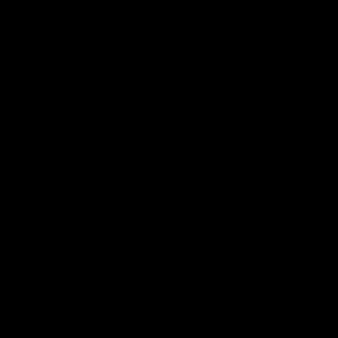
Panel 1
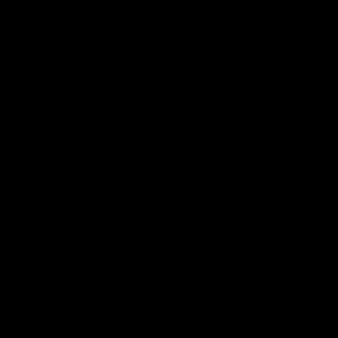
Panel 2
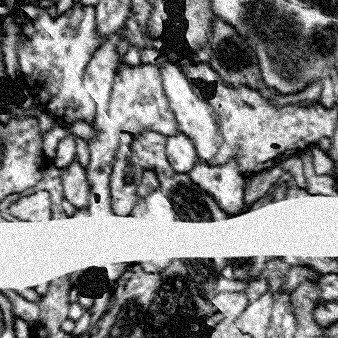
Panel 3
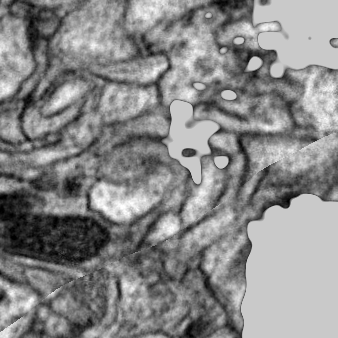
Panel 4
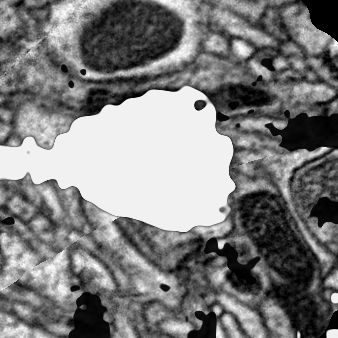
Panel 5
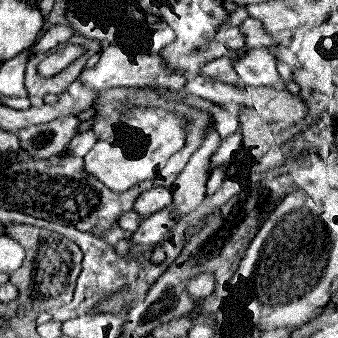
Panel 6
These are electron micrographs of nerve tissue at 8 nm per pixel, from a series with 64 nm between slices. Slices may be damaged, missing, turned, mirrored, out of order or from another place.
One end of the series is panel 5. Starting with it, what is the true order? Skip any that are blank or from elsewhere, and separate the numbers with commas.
5, 6, 4, 3

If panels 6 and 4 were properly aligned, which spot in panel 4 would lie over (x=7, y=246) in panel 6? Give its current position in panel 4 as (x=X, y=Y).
(x=19, y=290)

